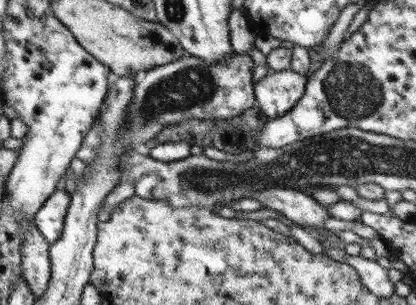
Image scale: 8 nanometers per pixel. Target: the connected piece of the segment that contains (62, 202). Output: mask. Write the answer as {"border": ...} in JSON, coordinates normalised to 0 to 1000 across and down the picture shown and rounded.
{"border":[[[135,620],[82,698],[77,731],[115,803],[142,787],[163,672],[163,633]]]}

